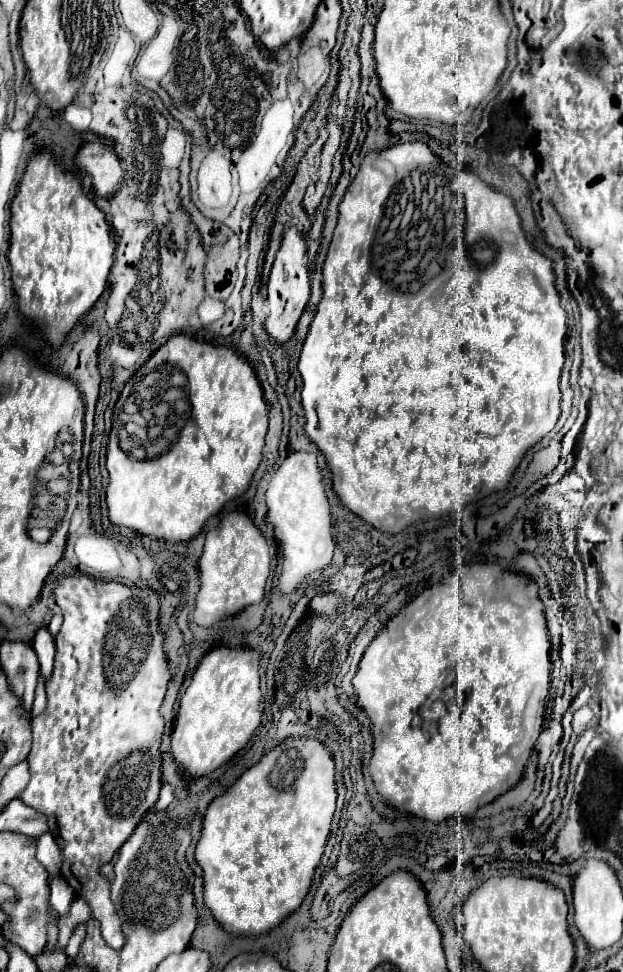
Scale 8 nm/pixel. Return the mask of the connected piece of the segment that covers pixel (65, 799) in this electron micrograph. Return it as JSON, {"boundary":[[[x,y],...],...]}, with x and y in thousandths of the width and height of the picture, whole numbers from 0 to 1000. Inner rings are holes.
{"boundary":[[[117,592],[117,594],[101,594],[91,598],[91,604],[85,608],[88,612],[88,620],[98,624],[101,629],[101,643],[98,649],[88,655],[88,664],[91,664],[91,674],[88,674],[88,684],[85,684],[85,692],[82,697],[72,701],[72,711],[75,711],[75,729],[53,738],[50,748],[53,748],[53,769],[50,775],[43,779],[47,783],[47,795],[50,801],[43,806],[43,810],[37,812],[37,816],[30,818],[30,822],[40,828],[50,828],[53,832],[72,836],[72,841],[79,843],[79,851],[85,855],[85,859],[101,865],[98,876],[101,882],[108,886],[108,890],[101,890],[98,894],[98,902],[117,913],[117,917],[124,919],[124,923],[136,925],[149,937],[149,943],[162,950],[162,958],[165,958],[165,966],[172,968],[172,972],[178,972],[181,976],[194,976],[201,972],[201,964],[197,964],[197,956],[194,956],[194,948],[185,939],[185,931],[178,931],[175,925],[175,906],[159,898],[162,892],[169,888],[178,886],[178,882],[185,880],[185,876],[207,863],[207,859],[213,857],[213,853],[220,851],[220,847],[226,845],[226,841],[249,828],[252,820],[255,820],[255,812],[258,812],[258,775],[255,775],[255,766],[258,766],[258,756],[262,756],[262,738],[255,734],[255,727],[262,723],[265,711],[268,711],[268,703],[271,703],[271,686],[268,686],[268,678],[265,678],[265,670],[262,670],[262,649],[255,647],[255,624],[258,624],[258,612],[249,610],[239,604],[201,604],[194,600],[172,600],[172,598],[159,598],[140,592]]]}

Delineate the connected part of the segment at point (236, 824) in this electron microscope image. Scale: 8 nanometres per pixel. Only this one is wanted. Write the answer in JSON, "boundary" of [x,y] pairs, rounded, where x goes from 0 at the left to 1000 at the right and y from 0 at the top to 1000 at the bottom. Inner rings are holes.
{"boundary":[[[464,758],[396,791],[358,818],[345,820],[326,841],[313,884],[326,894],[326,925],[348,950],[368,960],[422,962],[486,929],[506,892],[515,886],[538,834],[538,783],[506,758]]]}

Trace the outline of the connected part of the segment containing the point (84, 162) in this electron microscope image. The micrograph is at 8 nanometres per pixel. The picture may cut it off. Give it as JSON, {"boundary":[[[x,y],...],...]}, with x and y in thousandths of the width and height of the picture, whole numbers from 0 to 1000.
{"boundary":[[[136,147],[124,157],[124,168],[149,182],[156,203],[178,205],[194,197],[201,176],[178,151],[165,147]]]}

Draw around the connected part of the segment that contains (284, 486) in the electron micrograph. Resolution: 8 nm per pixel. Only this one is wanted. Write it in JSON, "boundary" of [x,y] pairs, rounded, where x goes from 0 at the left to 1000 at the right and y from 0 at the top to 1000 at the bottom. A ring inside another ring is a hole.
{"boundary":[[[467,464],[438,487],[425,515],[432,522],[429,534],[441,540],[441,552],[451,559],[457,571],[448,606],[454,610],[467,610],[490,598],[493,592],[522,585],[535,573],[538,559],[531,550],[531,528],[509,480],[509,470],[502,466]]]}

